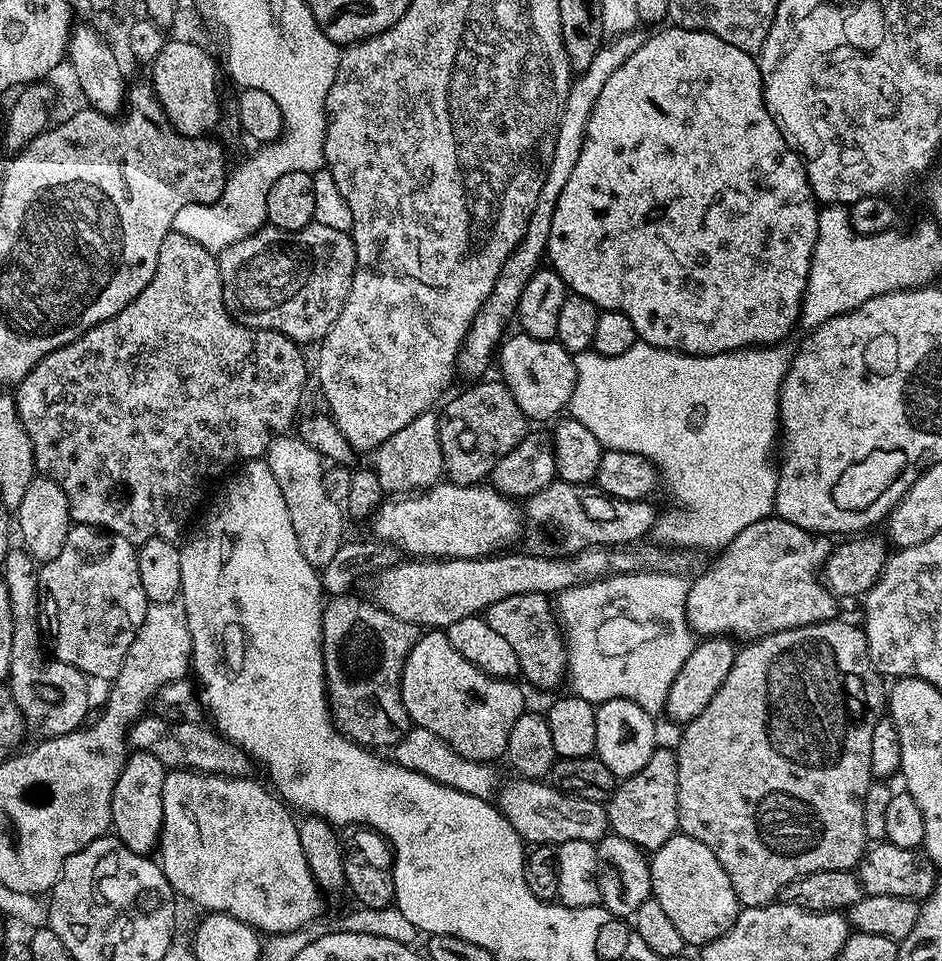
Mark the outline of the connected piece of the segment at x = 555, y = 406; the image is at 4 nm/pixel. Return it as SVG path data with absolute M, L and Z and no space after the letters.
M513 332L498 348L499 379L503 380L510 394L514 394L518 410L522 410L522 414L526 414L529 421L555 421L572 402L576 381L576 361L573 353L567 352L556 339L530 338L525 332Z

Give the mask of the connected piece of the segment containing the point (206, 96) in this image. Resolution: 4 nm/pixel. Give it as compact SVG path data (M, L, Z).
M169 39L162 46L158 58L150 65L152 77L150 83L158 102L165 111L166 118L174 130L181 136L207 137L217 131L222 115L222 95L220 96L220 72L216 69L216 60L200 44L191 44L188 40Z

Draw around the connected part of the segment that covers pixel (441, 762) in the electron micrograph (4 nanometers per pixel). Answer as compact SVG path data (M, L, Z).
M411 727L394 749L394 759L406 770L414 770L442 786L450 786L454 790L462 790L462 794L470 794L474 798L491 801L502 787L500 772L495 763L487 760L471 760L458 750L451 748L438 734L425 728Z

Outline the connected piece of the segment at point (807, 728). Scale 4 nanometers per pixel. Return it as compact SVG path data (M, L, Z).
M843 619L827 620L821 624L802 626L794 630L782 630L778 634L761 636L745 643L726 674L726 682L718 686L718 694L710 698L706 710L689 724L683 725L680 745L675 745L678 766L678 822L679 831L685 836L702 842L718 858L737 900L746 908L757 908L773 903L778 894L790 882L806 874L822 870L852 870L864 857L870 841L866 834L866 822L862 820L866 790L874 783L870 770L870 738L874 738L874 726L886 712L886 680L870 662L863 627L843 624Z

